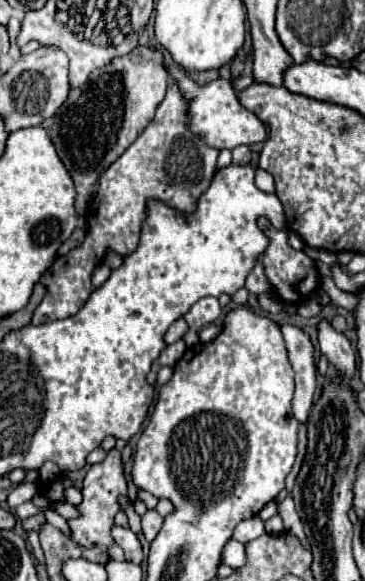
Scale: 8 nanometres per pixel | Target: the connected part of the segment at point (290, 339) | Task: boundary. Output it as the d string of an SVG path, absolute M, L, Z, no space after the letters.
M282 323L282 335L288 349L288 359L294 369L296 379L296 395L294 395L294 417L306 423L308 411L312 407L312 395L316 389L316 359L314 359L314 345L310 335L298 327Z

